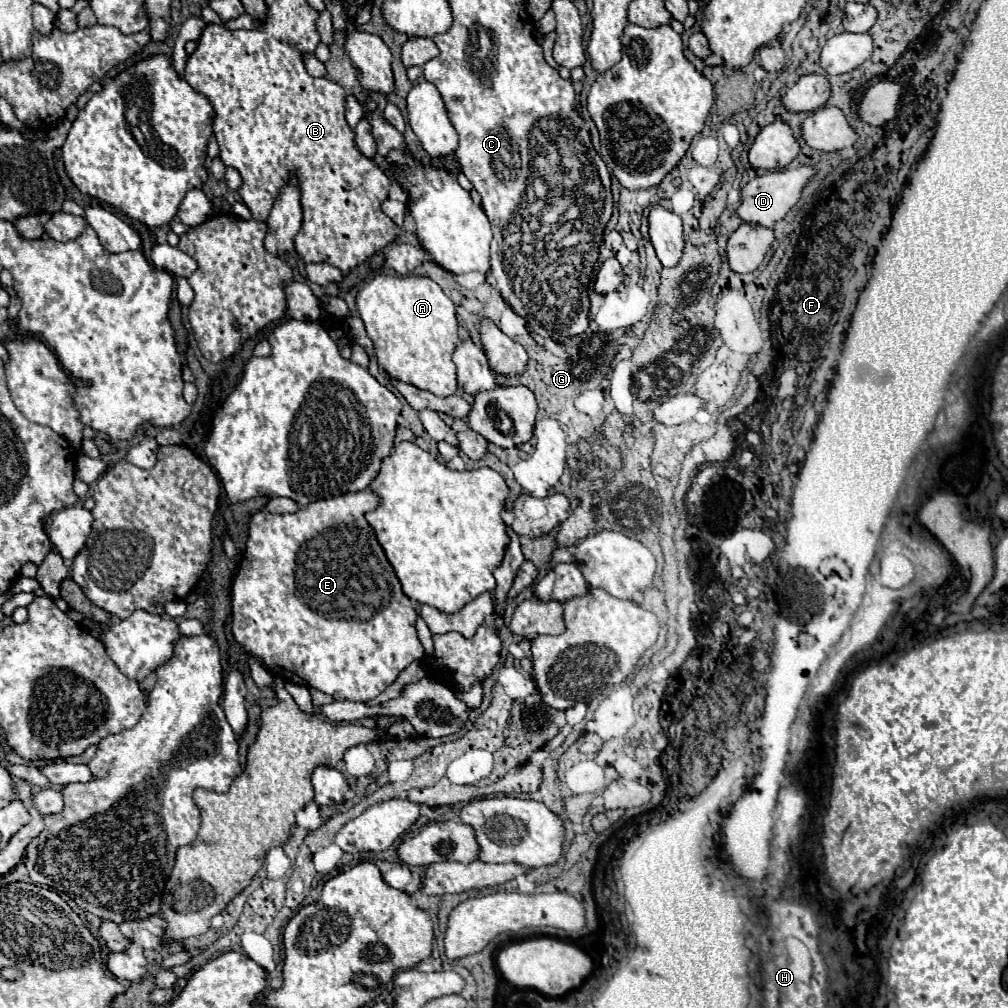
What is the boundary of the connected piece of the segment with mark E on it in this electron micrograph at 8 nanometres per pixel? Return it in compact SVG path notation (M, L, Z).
M366 489L366 491L358 491L358 493L346 493L340 497L332 497L332 499L314 501L308 507L304 507L296 513L290 513L290 515L272 515L266 509L252 515L246 553L238 565L238 573L232 583L232 617L234 617L232 631L234 631L234 639L244 647L244 651L254 655L256 659L260 659L274 677L278 677L286 683L298 683L298 685L306 685L310 689L318 689L322 693L332 695L336 701L372 701L388 685L392 685L398 679L402 669L406 669L412 661L416 661L424 655L422 643L414 629L418 613L416 613L412 601L402 593L400 581L398 581L392 565L388 563L382 547L378 545L372 527L364 519L364 515L368 511L376 509L378 503L380 503L380 499L370 489Z

